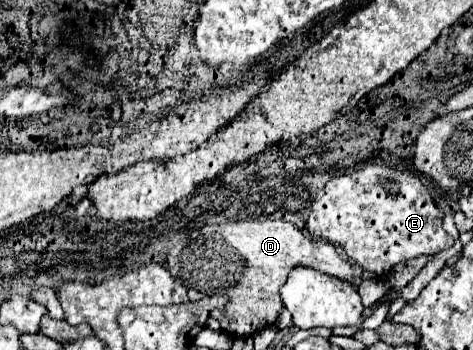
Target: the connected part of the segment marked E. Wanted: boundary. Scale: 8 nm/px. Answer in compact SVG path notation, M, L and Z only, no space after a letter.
M366 162L318 190L310 206L308 228L312 236L342 246L364 270L386 276L398 262L448 248L448 232L442 228L442 218L444 214L436 208L418 176Z

